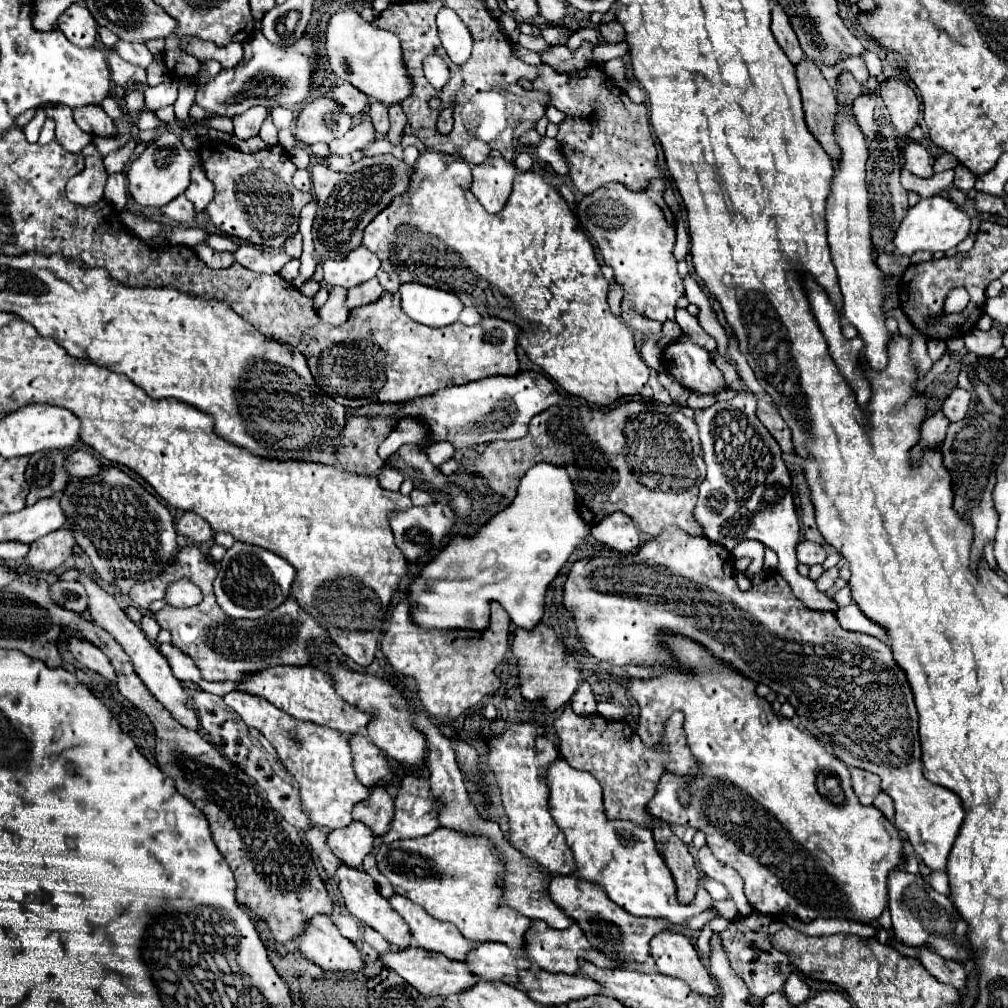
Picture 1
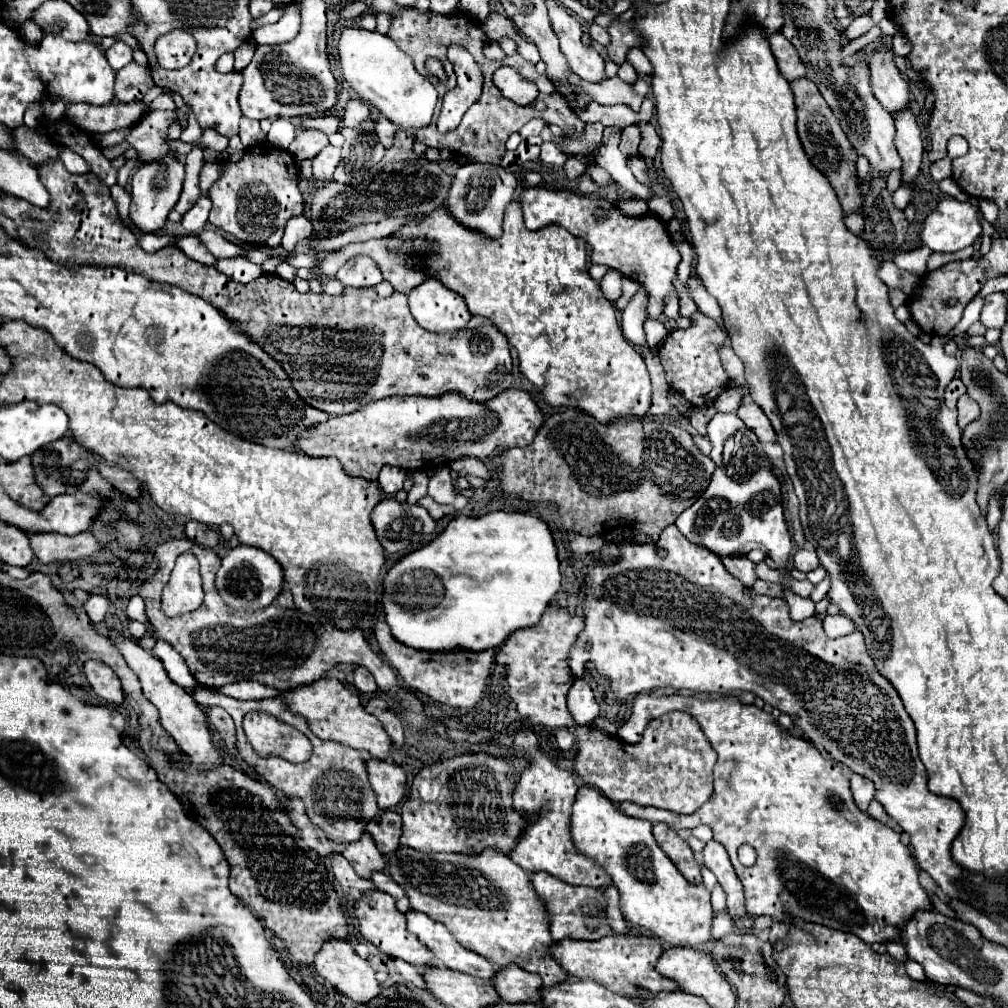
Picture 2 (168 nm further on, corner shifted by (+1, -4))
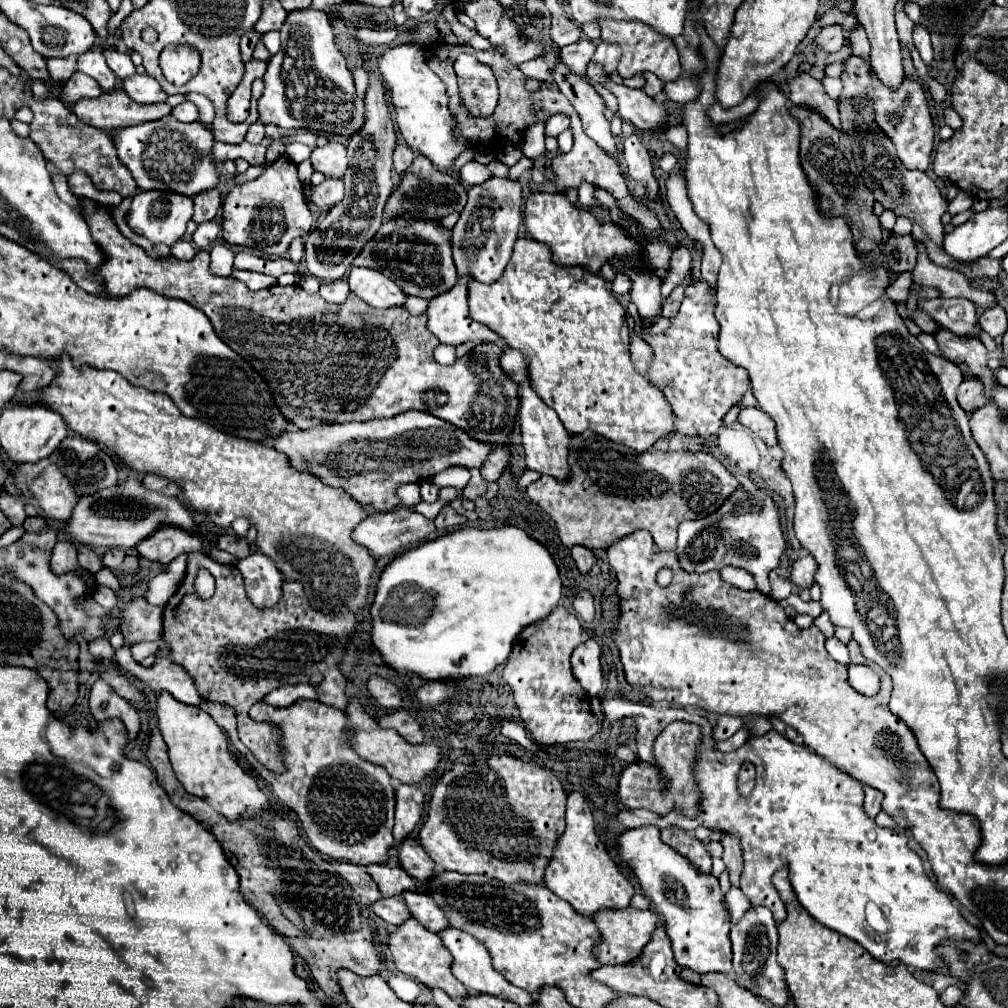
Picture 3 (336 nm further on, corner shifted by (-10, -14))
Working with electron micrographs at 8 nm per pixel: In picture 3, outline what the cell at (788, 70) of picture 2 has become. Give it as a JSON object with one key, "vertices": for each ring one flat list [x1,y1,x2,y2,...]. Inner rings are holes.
{"vertices":[[797,70,797,74,787,80,787,86,789,86,789,100,793,104,809,106,817,110,821,116,825,116,835,128,841,126,837,102,827,96,827,92,823,90,823,84,815,80,809,72]]}

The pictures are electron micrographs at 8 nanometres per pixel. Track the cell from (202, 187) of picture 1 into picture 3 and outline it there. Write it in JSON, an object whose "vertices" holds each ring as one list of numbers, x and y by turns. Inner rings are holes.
{"vertices":[[215,220,203,222,193,234,193,244,197,246,197,250,209,250,219,238,219,232,221,232,221,226]]}

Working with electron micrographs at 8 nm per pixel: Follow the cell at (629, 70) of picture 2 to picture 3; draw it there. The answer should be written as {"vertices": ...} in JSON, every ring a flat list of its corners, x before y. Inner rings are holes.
{"vertices":[[643,74,645,76,645,86,643,86,643,92,647,94,647,96,655,96,655,94,659,94,661,90,663,90,663,82,655,76,655,74]]}

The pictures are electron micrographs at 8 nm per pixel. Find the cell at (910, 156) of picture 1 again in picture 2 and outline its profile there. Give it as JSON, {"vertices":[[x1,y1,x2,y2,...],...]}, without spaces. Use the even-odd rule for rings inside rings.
{"vertices":[[908,106,894,112,892,116,894,116,894,126,896,126,894,146,900,154,900,158,904,160,902,176,906,180,914,180,920,174,924,154,921,130,918,128,916,118]]}

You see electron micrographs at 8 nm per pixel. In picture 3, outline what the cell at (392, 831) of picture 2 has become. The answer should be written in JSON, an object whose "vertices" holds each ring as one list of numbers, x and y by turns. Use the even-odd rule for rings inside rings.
{"vertices":[[405,838,399,846,399,864,409,872,409,876,417,878,419,882,425,882,435,872,435,862,427,856,423,846,417,838]]}

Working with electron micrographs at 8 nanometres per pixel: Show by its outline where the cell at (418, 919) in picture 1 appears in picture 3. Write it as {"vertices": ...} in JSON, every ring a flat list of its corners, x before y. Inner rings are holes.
{"vertices":[[445,928,445,932,437,932,437,936,441,938,441,942,445,944,445,948,451,952,453,956,453,964,451,964,451,972,453,976,467,988,469,994,493,994,493,996,499,996,499,998,505,998,505,1000,511,1000,519,1006,529,1006,535,998,533,994,513,986,509,980,505,980,491,964,491,956,489,952,473,938,469,936,467,932,463,930,457,930,457,928]]}

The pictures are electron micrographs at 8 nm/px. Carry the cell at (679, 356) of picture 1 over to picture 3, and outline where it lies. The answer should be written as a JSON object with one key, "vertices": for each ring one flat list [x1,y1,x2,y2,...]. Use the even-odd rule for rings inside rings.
{"vertices":[[695,280,685,288,685,300,679,314,671,320,671,328,663,334,647,334,651,324,645,322,643,338,653,348,655,358,649,370,649,378,657,384,669,400,677,418,695,426,701,438,709,438,721,426,721,418,741,400,749,388,749,376,745,368,729,364,717,348,717,318,713,316,713,292,703,280]]}

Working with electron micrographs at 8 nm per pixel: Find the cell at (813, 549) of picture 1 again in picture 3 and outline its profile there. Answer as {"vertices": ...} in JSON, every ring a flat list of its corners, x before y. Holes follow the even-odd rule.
{"vertices":[[805,556,793,562,791,566,791,580,801,586,801,588,811,588,815,584,813,576,817,572,817,562,813,560,813,556]]}

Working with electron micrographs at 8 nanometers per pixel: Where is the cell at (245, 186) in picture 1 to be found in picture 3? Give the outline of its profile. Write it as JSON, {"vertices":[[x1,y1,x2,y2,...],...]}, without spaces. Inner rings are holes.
{"vertices":[[281,156,269,164,255,180,235,186,223,202,223,238,229,244,253,246,259,240,269,242,275,254,287,254,293,238,305,236,313,226,313,216,305,200,303,184,297,178,297,166]]}

